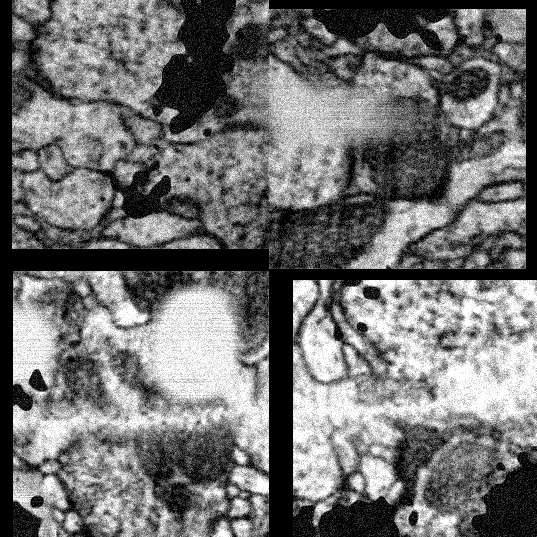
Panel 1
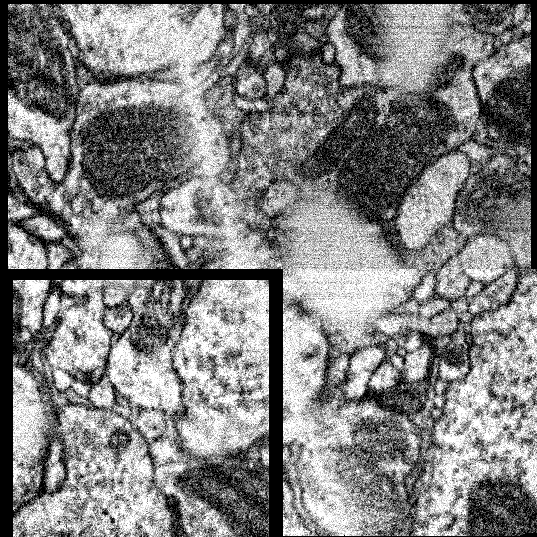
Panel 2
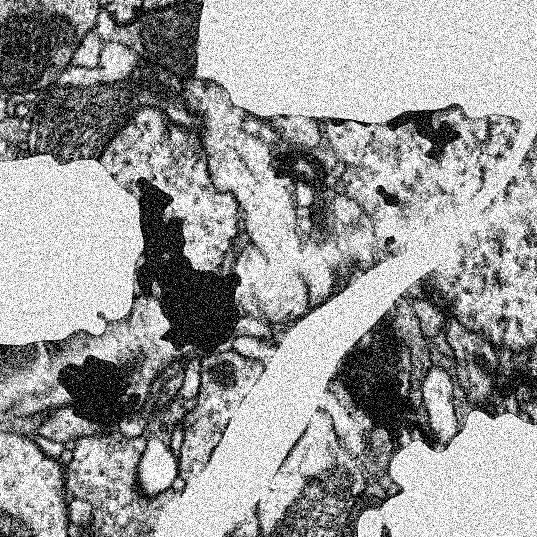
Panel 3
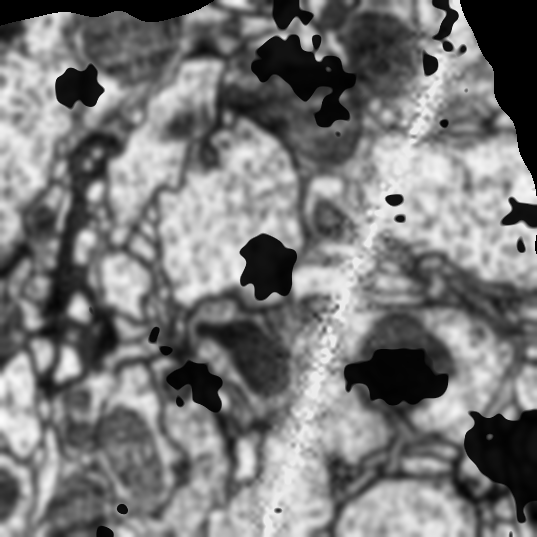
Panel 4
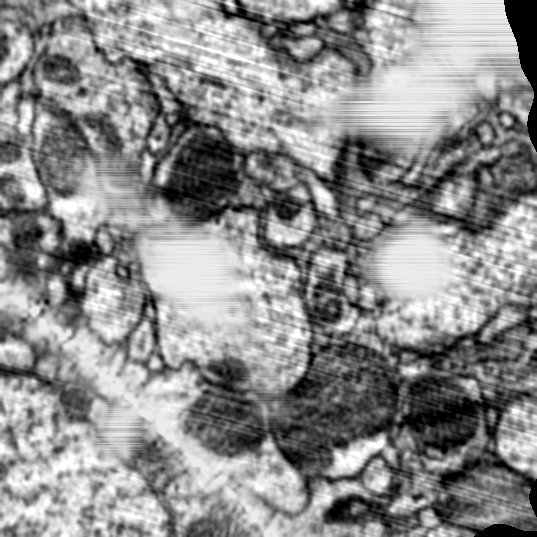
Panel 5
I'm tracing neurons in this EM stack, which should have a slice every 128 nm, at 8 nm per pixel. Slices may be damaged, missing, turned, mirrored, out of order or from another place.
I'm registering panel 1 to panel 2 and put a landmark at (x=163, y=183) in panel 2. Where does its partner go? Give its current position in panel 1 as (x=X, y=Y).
(x=443, y=125)

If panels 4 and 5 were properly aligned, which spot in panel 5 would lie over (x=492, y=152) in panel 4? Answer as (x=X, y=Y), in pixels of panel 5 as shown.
(x=521, y=301)

